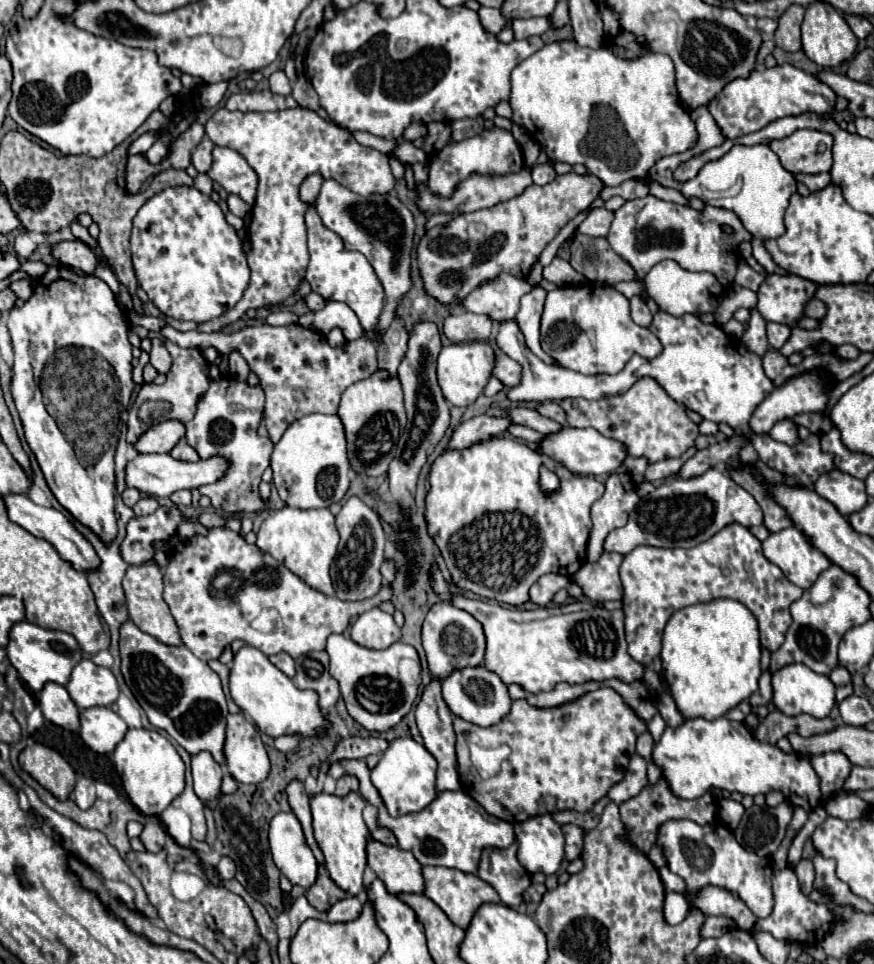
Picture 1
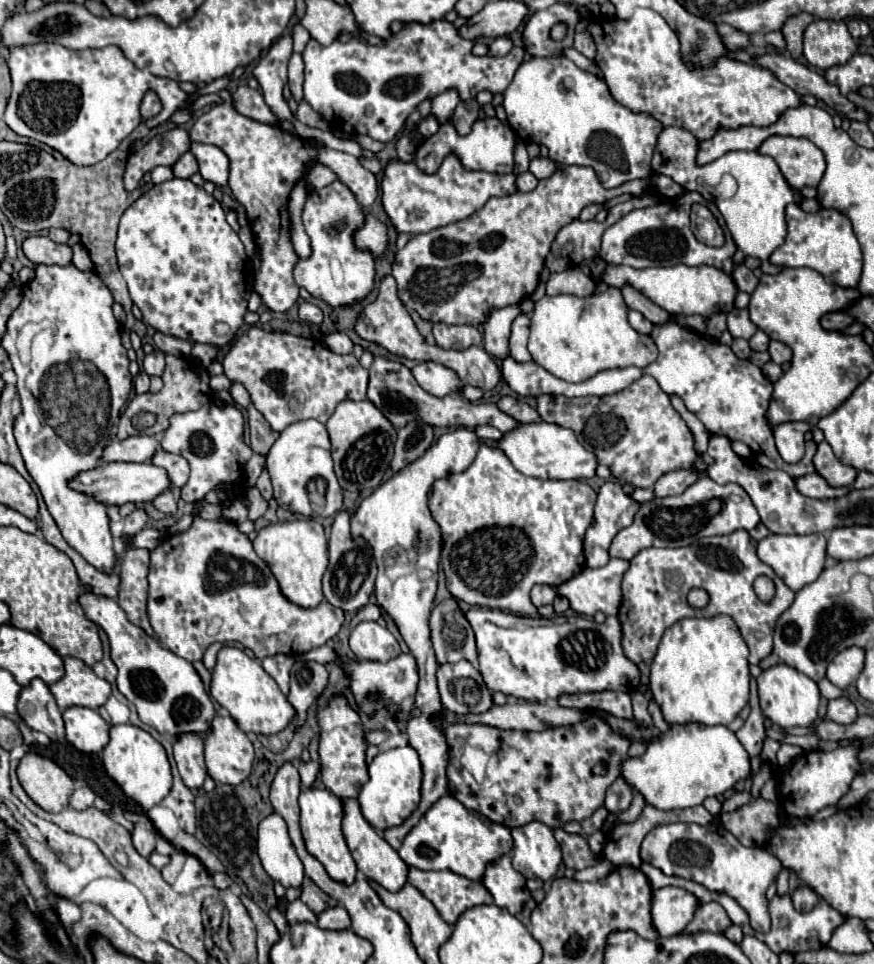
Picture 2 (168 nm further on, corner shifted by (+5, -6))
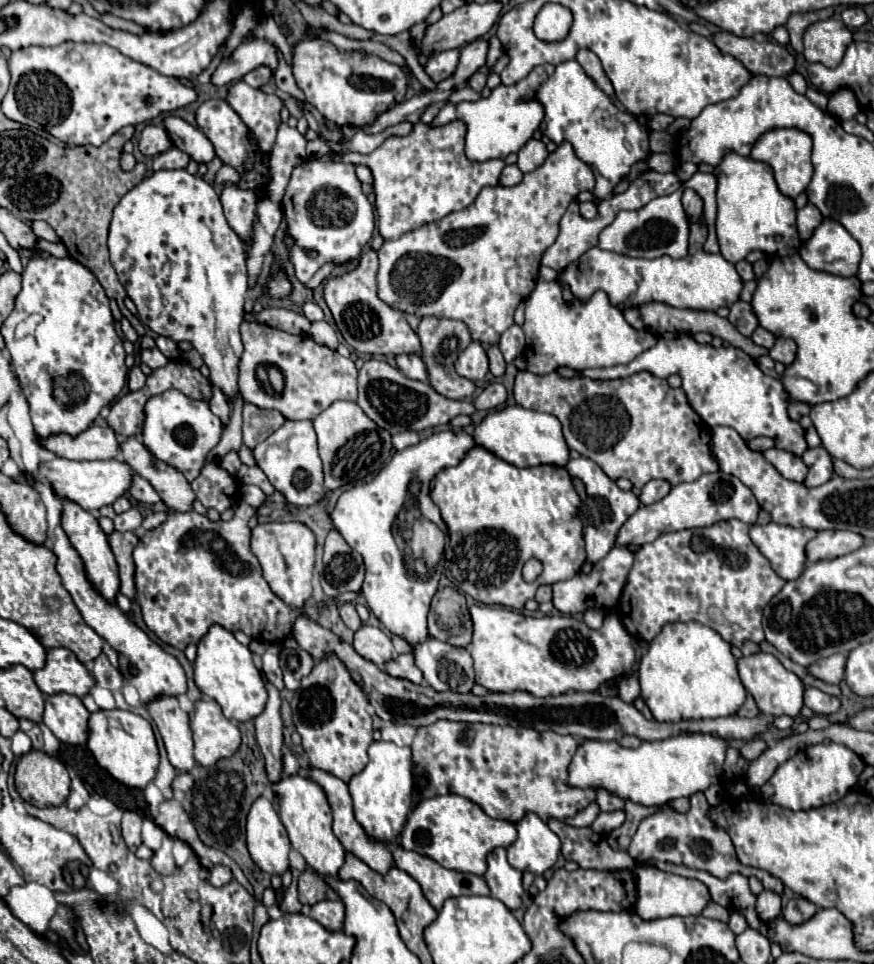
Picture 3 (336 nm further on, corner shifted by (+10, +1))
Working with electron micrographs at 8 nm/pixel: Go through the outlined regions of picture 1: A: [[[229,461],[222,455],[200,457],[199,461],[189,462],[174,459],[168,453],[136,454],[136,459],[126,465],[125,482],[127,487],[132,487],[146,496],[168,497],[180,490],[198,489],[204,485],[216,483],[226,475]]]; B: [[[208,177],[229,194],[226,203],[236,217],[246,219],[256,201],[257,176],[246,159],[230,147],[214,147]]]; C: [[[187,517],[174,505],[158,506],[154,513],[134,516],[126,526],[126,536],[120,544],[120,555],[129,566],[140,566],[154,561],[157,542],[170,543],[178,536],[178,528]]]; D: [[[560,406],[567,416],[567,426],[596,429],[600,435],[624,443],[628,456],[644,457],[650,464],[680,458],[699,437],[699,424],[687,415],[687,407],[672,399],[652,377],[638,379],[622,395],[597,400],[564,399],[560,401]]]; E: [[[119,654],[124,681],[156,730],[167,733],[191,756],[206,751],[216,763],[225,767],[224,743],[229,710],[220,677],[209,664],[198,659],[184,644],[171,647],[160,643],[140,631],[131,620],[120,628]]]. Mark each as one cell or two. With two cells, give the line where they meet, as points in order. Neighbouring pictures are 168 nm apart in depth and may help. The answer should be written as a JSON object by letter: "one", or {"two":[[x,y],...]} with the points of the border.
{"A":"one","B":{"two":[[229,194],[237,194],[250,207]]},"C":"one","D":"one","E":"one"}

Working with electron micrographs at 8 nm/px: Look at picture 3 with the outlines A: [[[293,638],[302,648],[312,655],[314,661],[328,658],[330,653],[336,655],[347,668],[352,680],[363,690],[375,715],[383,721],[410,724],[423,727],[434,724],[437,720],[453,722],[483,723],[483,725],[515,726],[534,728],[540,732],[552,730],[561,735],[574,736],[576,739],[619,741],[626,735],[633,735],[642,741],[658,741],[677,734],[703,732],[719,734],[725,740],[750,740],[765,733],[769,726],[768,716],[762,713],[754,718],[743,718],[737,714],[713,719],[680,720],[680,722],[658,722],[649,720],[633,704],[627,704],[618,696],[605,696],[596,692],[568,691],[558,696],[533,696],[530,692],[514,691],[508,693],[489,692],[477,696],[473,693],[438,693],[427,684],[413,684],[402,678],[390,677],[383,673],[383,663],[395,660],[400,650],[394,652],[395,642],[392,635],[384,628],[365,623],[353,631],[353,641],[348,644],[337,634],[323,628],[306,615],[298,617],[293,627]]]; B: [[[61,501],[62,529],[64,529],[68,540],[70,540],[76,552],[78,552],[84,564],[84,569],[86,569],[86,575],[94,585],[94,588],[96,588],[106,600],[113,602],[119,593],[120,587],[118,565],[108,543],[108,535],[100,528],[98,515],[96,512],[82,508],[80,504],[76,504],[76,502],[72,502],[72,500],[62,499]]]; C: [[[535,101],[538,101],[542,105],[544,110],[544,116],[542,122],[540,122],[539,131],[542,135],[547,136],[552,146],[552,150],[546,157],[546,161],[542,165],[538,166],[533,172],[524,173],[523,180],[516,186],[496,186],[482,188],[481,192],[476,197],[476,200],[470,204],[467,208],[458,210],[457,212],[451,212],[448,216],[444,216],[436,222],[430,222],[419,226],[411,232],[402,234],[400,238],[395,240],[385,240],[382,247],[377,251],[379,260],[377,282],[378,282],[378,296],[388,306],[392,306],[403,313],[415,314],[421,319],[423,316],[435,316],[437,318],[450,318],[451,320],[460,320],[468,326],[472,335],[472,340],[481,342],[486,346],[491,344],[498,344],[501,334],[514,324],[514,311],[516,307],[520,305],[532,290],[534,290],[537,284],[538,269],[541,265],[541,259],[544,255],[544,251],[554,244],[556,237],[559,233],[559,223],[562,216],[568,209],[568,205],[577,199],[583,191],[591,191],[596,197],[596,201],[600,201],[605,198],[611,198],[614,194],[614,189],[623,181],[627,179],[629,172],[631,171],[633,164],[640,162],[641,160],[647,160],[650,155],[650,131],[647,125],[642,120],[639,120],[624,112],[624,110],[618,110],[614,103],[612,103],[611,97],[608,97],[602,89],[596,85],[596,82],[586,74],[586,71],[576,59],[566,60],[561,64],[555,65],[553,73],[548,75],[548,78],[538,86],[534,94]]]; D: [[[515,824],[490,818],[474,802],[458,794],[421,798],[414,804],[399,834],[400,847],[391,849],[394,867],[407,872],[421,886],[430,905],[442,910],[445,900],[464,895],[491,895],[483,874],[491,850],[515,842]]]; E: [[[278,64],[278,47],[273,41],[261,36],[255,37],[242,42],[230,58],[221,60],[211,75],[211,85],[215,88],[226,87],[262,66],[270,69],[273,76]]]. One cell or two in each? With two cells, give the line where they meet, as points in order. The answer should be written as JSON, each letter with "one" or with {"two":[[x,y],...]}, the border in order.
{"A":{"two":[[351,644],[363,657],[381,668]]},"B":"one","C":{"two":[[554,147],[567,141],[573,152],[592,169],[594,176],[592,192]]},"D":{"two":[[400,847],[427,855],[450,869],[476,873],[482,876]]},"E":"one"}

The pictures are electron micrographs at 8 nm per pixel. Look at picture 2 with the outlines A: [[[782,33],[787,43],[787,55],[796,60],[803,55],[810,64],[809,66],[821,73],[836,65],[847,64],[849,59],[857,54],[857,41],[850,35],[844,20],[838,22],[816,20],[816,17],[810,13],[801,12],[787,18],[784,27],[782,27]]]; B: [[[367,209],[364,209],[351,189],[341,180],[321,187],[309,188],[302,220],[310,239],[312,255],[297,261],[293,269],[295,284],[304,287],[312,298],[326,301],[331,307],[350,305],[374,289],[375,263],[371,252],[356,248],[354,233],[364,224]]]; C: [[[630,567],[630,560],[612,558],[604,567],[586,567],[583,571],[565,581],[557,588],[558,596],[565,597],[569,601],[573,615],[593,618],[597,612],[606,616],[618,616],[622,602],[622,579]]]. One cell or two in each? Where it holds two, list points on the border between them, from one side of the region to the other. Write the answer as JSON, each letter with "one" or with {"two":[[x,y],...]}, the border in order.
{"A":{"two":[[815,20],[803,32],[803,54]]},"B":"one","C":"one"}

